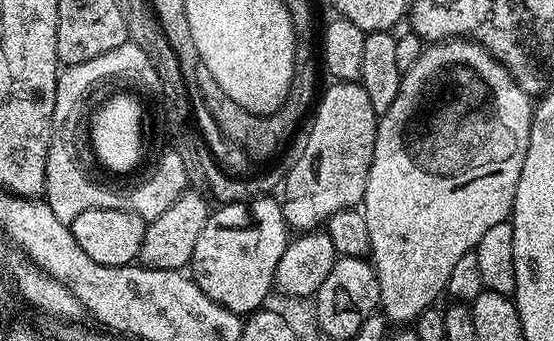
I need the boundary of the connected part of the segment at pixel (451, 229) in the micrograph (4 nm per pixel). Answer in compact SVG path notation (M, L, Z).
M445 40L429 45L418 56L418 60L414 60L414 64L403 71L398 88L398 100L394 100L388 111L379 115L376 124L374 156L362 203L366 232L370 232L370 261L375 269L380 289L379 309L389 323L412 324L421 312L433 309L439 303L436 301L439 300L440 294L442 298L447 291L450 272L458 265L458 260L462 260L462 256L473 253L478 240L482 240L482 236L486 236L486 232L489 228L494 228L494 224L509 221L518 180L522 176L522 164L526 160L526 152L530 144L533 109L533 95L527 94L513 80L508 69L495 56L471 40Z

